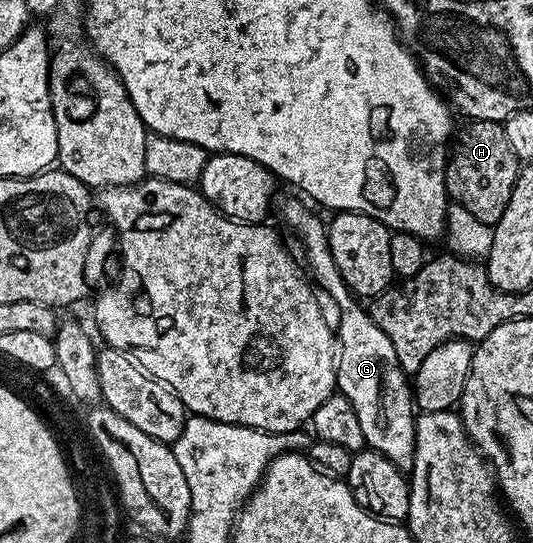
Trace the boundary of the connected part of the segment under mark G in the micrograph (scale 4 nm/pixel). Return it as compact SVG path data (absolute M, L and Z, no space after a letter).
M301 202L286 204L285 222L301 237L305 258L313 265L312 281L318 287L321 285L333 297L334 304L341 309L341 319L335 322L335 337L339 343L337 390L343 396L347 396L347 400L351 400L351 408L355 408L355 416L359 416L359 424L363 428L366 447L378 450L401 470L412 471L415 403L410 379L402 370L399 360L395 356L395 348L391 345L391 340L387 340L387 332L383 332L383 328L379 328L379 324L375 324L372 313L366 307L365 310L361 307L364 305L345 285L343 276L334 264L329 251L326 223L320 222L304 206L306 203Z

